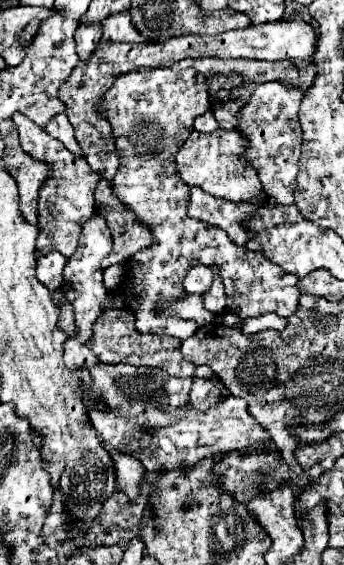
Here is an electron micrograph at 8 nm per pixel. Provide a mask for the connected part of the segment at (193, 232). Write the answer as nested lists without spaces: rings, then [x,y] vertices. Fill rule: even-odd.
[[[141,67],[135,71],[129,71],[127,75],[119,75],[113,83],[113,87],[103,95],[103,103],[97,105],[99,109],[103,109],[107,113],[107,119],[113,127],[113,137],[117,143],[117,151],[119,151],[119,169],[115,173],[113,179],[113,191],[115,195],[121,199],[123,205],[127,205],[129,209],[135,211],[137,219],[145,225],[149,225],[153,229],[153,243],[147,249],[141,249],[139,253],[135,253],[129,261],[131,265],[131,275],[129,281],[135,285],[135,295],[139,295],[139,309],[137,309],[137,331],[143,333],[159,333],[159,335],[173,335],[179,339],[187,339],[197,331],[197,325],[193,321],[181,319],[177,317],[167,317],[167,315],[159,315],[153,311],[157,301],[167,301],[167,299],[177,299],[186,295],[183,290],[183,277],[189,271],[193,261],[199,261],[203,265],[219,265],[221,267],[221,277],[225,283],[226,289],[226,311],[235,313],[241,319],[247,319],[253,315],[253,309],[257,311],[255,315],[261,313],[277,313],[281,317],[289,317],[295,313],[297,309],[297,301],[301,297],[299,291],[299,279],[291,273],[285,273],[279,265],[271,263],[267,257],[263,257],[261,253],[249,251],[245,247],[235,247],[231,243],[231,239],[225,235],[223,229],[211,227],[207,223],[199,223],[199,219],[191,219],[187,215],[187,191],[189,187],[179,181],[177,173],[175,173],[175,153],[177,149],[183,145],[183,141],[187,139],[187,135],[193,129],[193,121],[195,117],[203,115],[211,103],[209,103],[209,93],[205,87],[205,77],[201,73],[197,73],[195,69],[183,69],[183,71],[175,71],[175,69],[167,69],[167,67]]]

